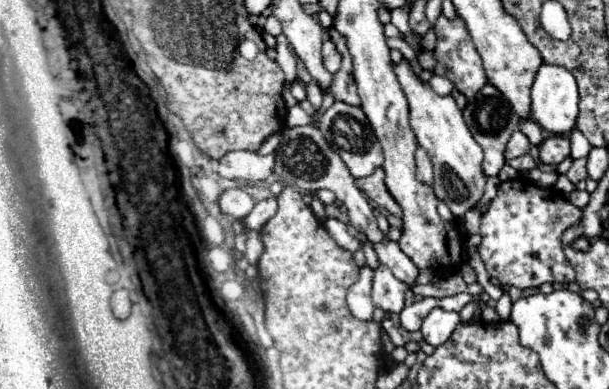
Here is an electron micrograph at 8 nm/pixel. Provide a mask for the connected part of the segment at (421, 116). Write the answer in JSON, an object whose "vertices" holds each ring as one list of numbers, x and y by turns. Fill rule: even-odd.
{"vertices":[[407,59,393,63,393,71,409,101,411,129,415,131,419,145,429,153,429,157,433,161,433,169,435,169,433,189,435,189,437,197,449,205,449,209,455,217,463,217,467,209,477,207,477,203,483,195,483,189,485,189,485,175,481,171,483,151,475,143,473,135,469,133,469,129,463,121,463,113,451,95,447,95,447,97,435,95,431,85,421,81,421,77,413,71,413,67],[437,111,439,111,439,121,433,121,433,119,437,119]]}

